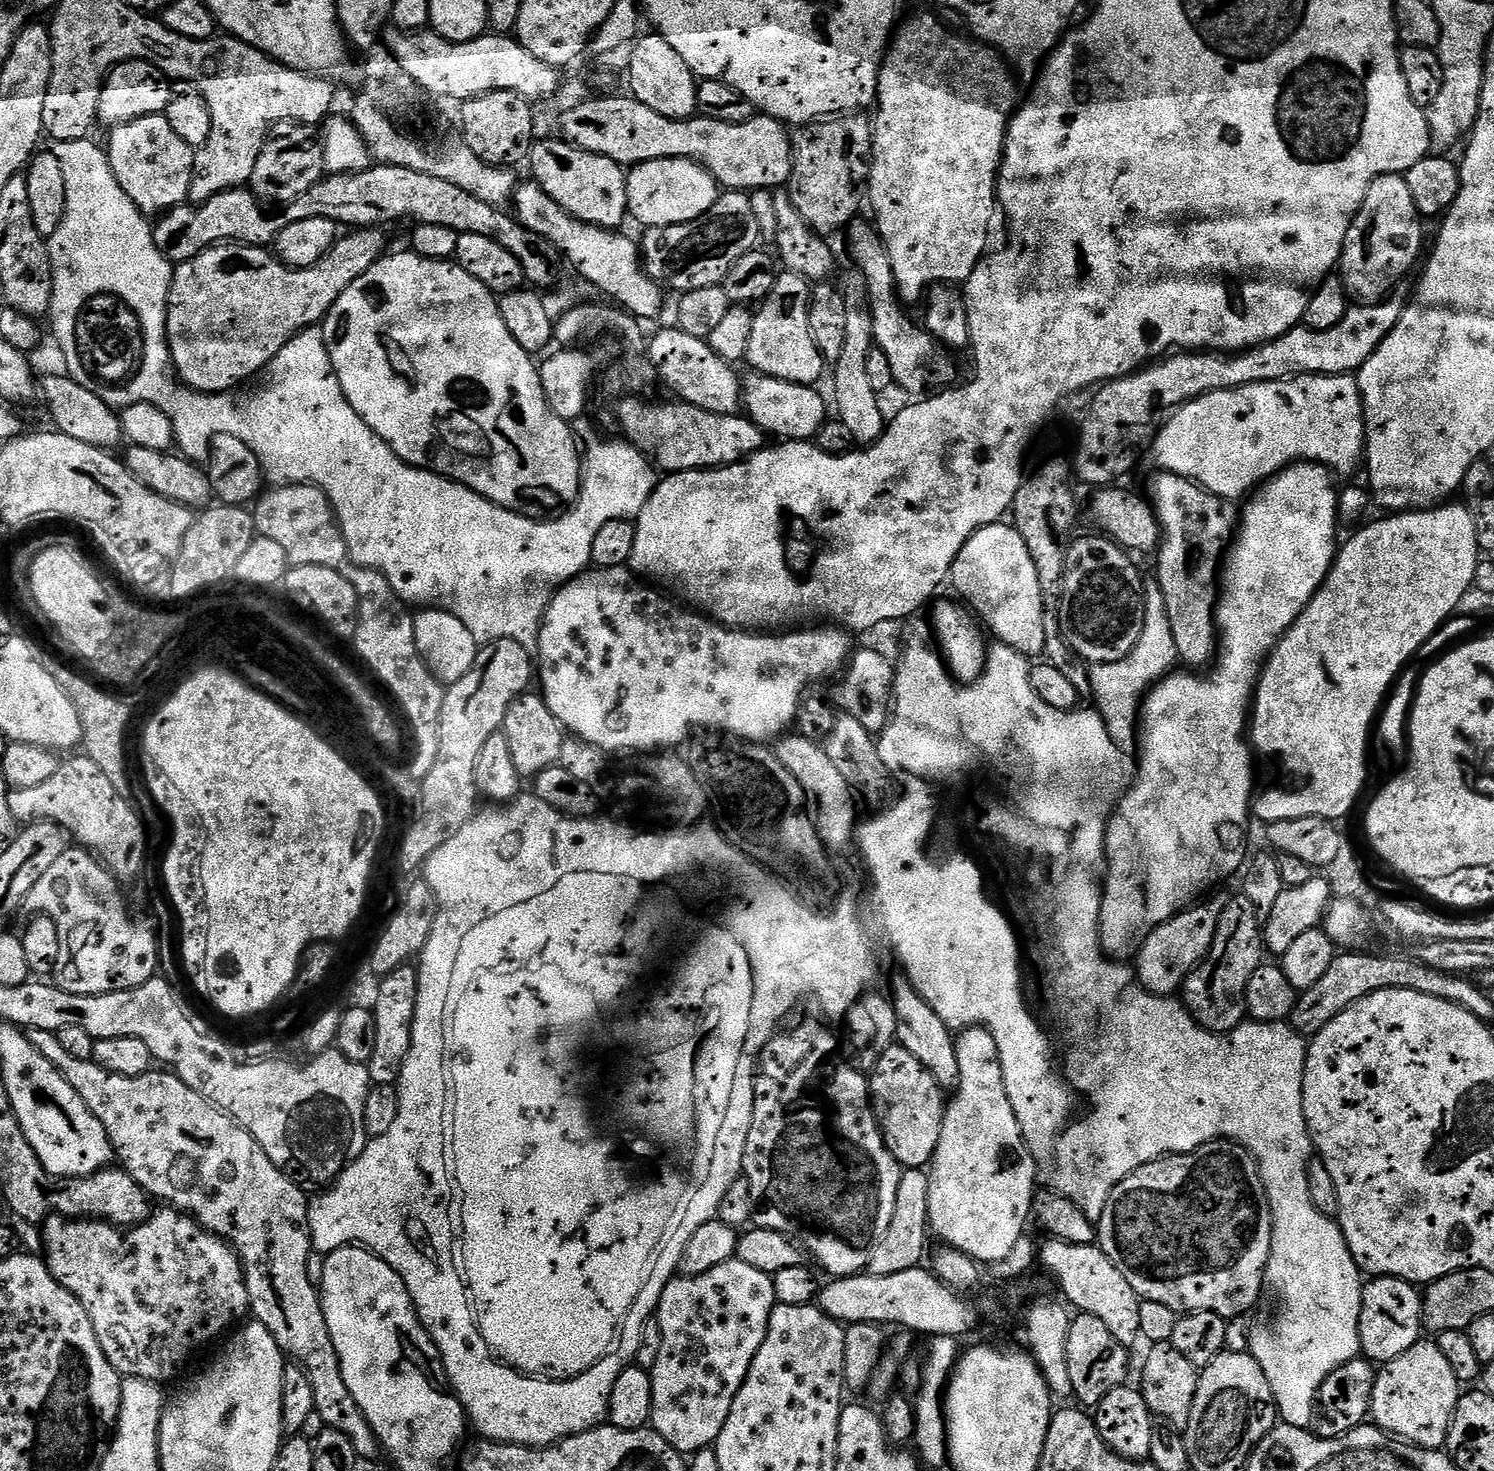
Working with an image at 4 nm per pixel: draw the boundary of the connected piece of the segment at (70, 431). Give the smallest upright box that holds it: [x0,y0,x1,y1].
[42,374,125,450]

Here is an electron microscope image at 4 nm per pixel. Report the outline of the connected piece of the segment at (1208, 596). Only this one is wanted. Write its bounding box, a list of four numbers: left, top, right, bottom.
[1146,470,1238,670]

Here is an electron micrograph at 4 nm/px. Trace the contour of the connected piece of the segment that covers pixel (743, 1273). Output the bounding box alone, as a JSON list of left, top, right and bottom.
[650,1258,776,1454]

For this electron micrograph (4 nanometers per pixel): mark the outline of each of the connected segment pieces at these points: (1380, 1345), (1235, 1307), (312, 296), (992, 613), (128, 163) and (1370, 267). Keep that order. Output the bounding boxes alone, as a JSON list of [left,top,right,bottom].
[[1360,1276,1424,1366],[1098,1140,1272,1318],[168,228,386,394],[950,522,1045,658],[106,115,196,218],[1338,175,1424,304]]

